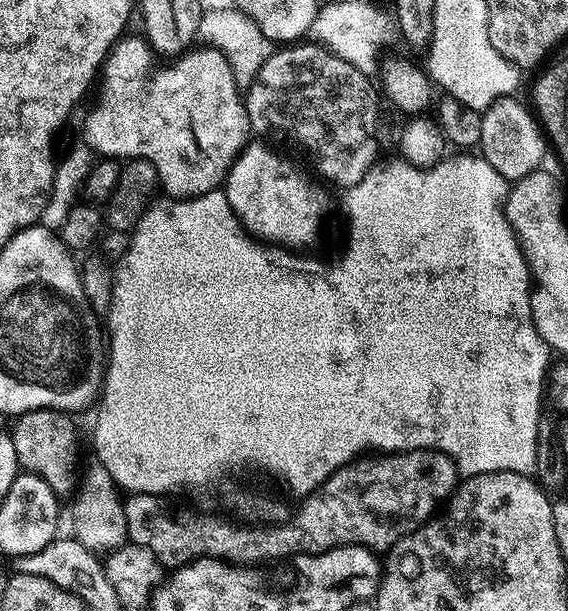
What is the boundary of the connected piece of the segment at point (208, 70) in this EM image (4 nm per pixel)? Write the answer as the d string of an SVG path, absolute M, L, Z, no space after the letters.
M141 36L138 37L132 37L130 39L126 37L119 40L114 48L110 50L104 62L104 68L100 73L102 95L99 97L98 102L95 103L94 110L87 115L86 126L82 129L83 135L86 136L83 137L85 144L89 145L95 154L101 155L106 159L137 159L139 161L150 161L152 167L156 167L156 171L158 172L158 184L161 192L165 194L167 198L183 199L200 197L208 192L217 190L219 186L225 182L226 176L230 174L230 169L234 166L234 160L238 158L238 154L246 148L248 138L252 133L250 120L246 114L246 102L243 94L240 92L240 86L234 81L232 69L230 64L226 61L226 56L209 47L201 47L202 49L195 48L189 55L179 56L173 63L167 64L170 66L168 66L167 69L160 70L155 77L150 77L150 57L152 58L152 50Z

